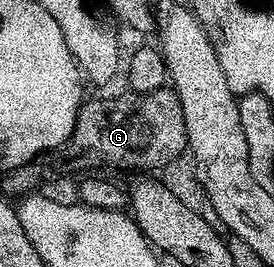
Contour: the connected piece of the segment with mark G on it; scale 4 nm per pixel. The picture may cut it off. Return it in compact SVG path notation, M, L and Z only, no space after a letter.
M172 87L124 95L113 96L110 100L86 99L82 103L81 109L77 111L77 121L71 137L71 149L79 167L97 168L100 164L106 164L109 168L161 168L171 163L180 152L186 151L183 110Z

